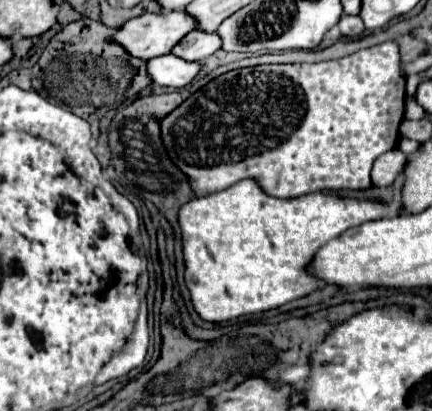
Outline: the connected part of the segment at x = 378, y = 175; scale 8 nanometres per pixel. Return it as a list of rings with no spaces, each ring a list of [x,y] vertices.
[[[399,147],[383,153],[373,164],[371,170],[372,184],[375,186],[392,184],[407,165],[407,161],[409,161],[407,155]]]

